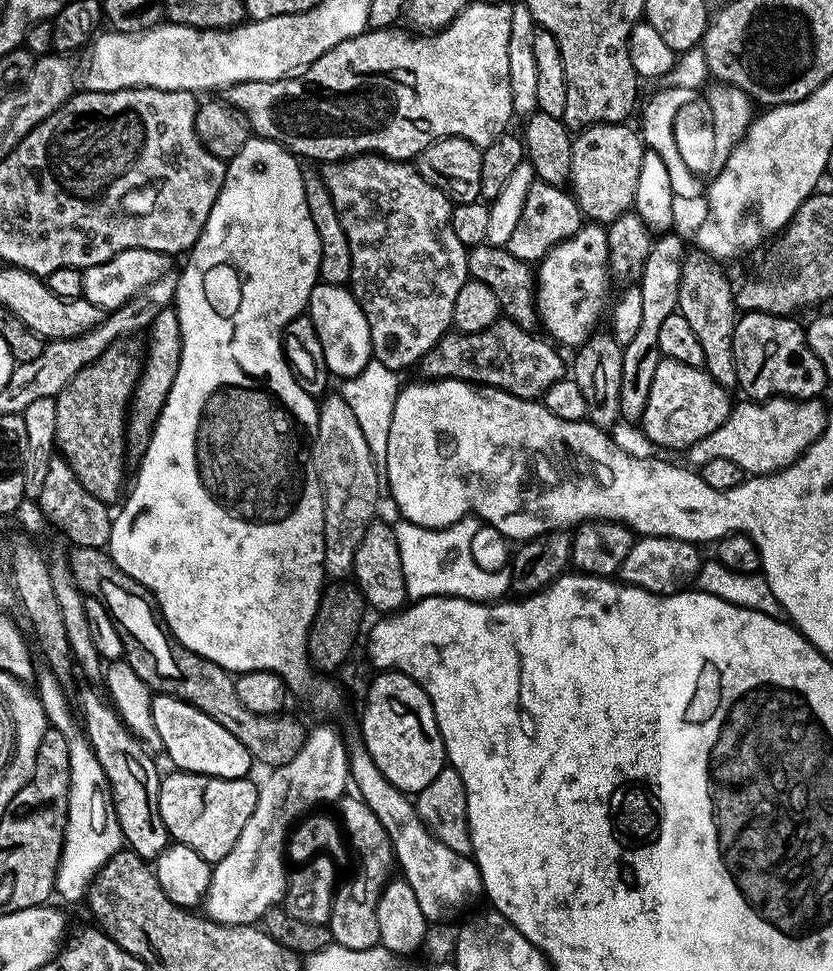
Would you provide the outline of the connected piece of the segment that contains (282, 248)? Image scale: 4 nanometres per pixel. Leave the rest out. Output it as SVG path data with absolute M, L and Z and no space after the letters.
M253 135L246 142L246 146L242 146L242 150L238 150L238 154L234 154L234 158L227 161L224 170L224 185L214 202L214 206L210 210L210 218L206 218L206 226L202 230L202 234L196 239L196 244L193 248L187 253L186 259L188 261L185 262L184 269L178 272L174 307L178 314L180 329L182 330L182 362L178 362L178 374L174 378L174 386L170 386L170 394L162 406L156 429L152 431L150 446L146 450L146 454L139 457L138 464L140 464L140 469L136 472L136 481L133 484L131 481L130 491L127 493L127 496L129 495L128 501L126 501L126 496L123 503L119 505L119 508L121 507L120 513L115 513L112 516L112 529L110 530L110 538L108 539L106 549L108 555L116 563L118 570L130 574L130 578L134 578L142 586L146 586L148 591L155 596L159 615L162 617L168 631L178 638L178 642L182 642L182 646L194 650L194 654L198 654L218 666L222 666L230 674L253 672L254 670L277 672L293 693L308 692L312 688L314 669L308 663L308 631L314 622L314 614L318 610L320 598L324 595L326 587L326 573L324 571L324 491L320 485L320 475L316 472L316 463L312 457L312 445L318 434L318 414L320 409L313 396L306 394L306 390L302 390L302 386L298 386L290 366L284 361L284 346L282 343L284 327L307 309L310 294L320 280L320 239L318 238L318 230L314 226L314 221L310 218L310 210L306 210L305 169L303 167L300 168L299 163L301 164L301 161L293 153L289 152L288 149L281 146L281 144L257 135Z

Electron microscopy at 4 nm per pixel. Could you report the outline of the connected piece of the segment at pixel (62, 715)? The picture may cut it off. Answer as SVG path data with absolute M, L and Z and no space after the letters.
M41 671L34 680L34 691L42 702L42 710L46 710L49 725L62 738L66 738L66 746L70 746L70 790L68 791L68 817L64 831L64 849L60 855L60 865L56 871L57 897L64 900L83 901L86 889L97 870L116 852L121 851L125 838L120 832L118 818L112 801L110 782L102 771L102 766L85 736L83 727L78 723L78 716L72 713L68 705L68 696L64 693L65 685L52 672Z

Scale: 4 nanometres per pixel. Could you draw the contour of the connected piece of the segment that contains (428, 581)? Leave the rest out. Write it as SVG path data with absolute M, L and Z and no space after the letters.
M467 516L448 528L423 528L406 519L401 519L399 523L395 525L395 530L398 550L402 554L402 574L413 601L427 596L457 596L463 600L492 602L509 595L509 581L498 578L495 572L482 570L482 566L474 562L474 554L470 554L470 542L474 534L478 534L482 523L479 516Z

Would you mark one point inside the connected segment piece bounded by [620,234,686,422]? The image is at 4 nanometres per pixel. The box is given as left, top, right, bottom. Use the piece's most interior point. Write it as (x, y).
(658, 283)

